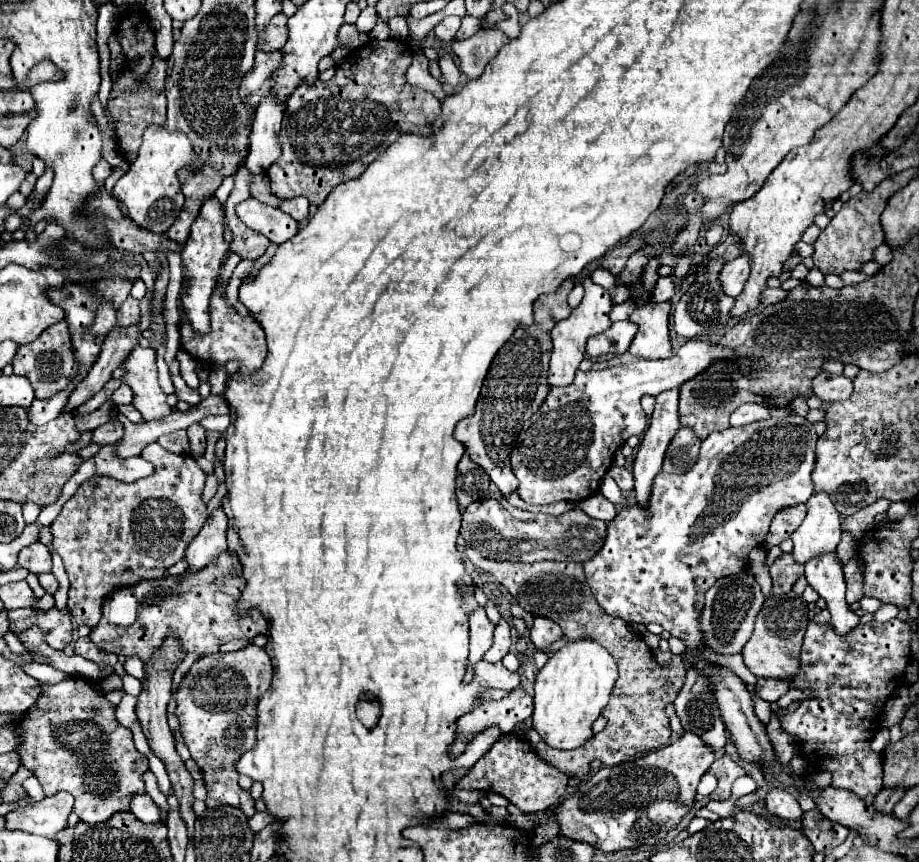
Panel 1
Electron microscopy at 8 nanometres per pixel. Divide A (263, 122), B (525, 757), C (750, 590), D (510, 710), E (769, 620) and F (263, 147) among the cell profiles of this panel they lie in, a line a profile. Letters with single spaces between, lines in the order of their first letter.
A F
B
C
D
E

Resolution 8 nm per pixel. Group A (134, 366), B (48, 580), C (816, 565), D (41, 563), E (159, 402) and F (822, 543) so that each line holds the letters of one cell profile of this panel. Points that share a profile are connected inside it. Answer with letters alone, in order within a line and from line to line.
A E
B
C
D
F

